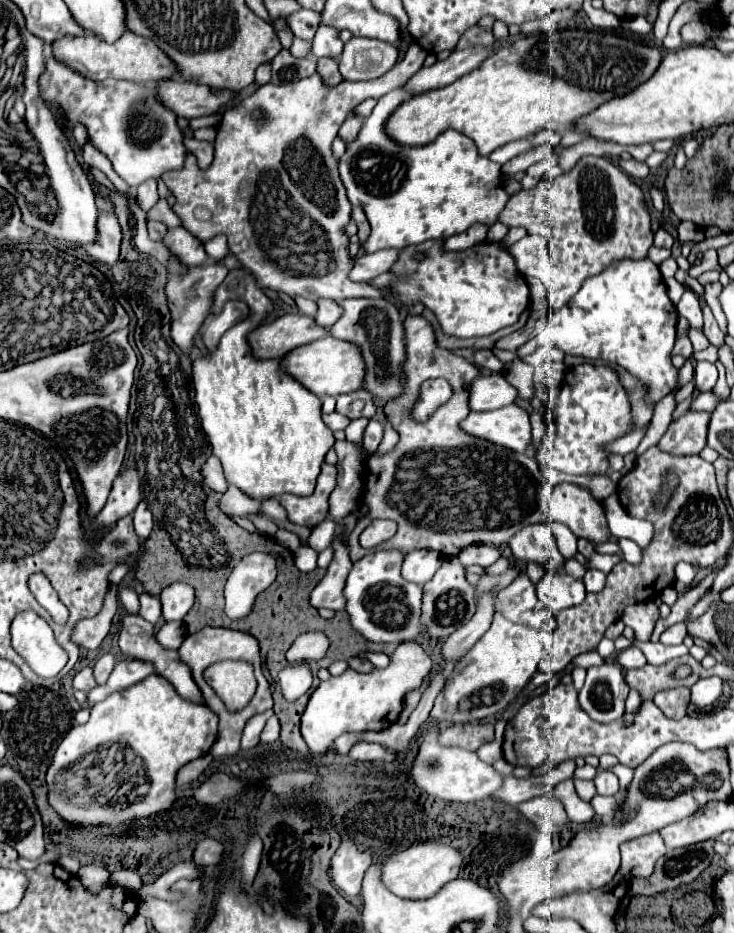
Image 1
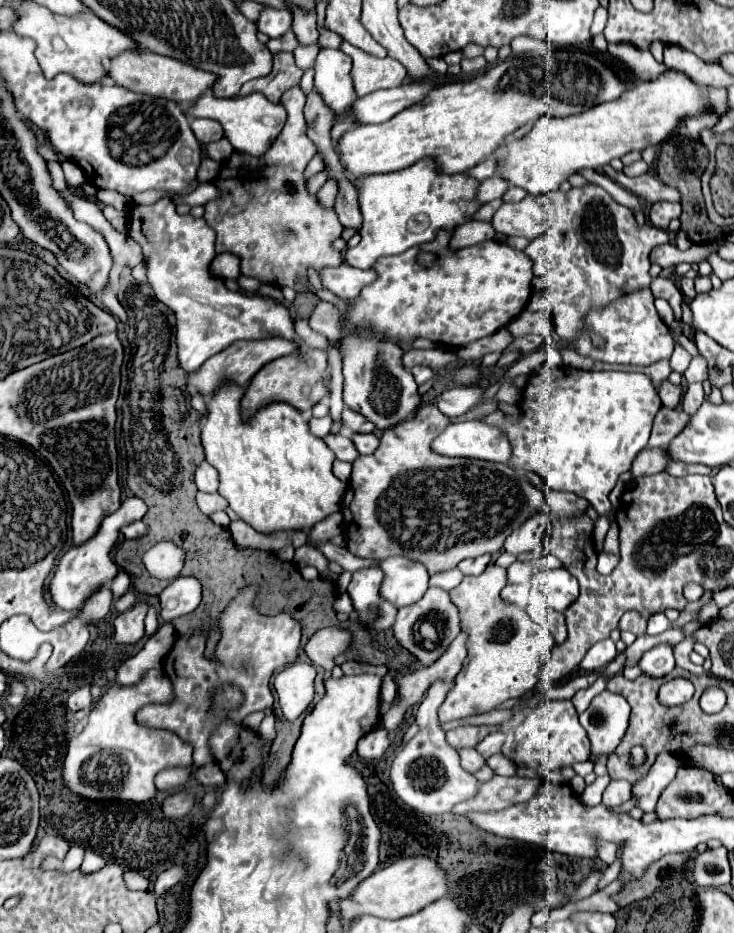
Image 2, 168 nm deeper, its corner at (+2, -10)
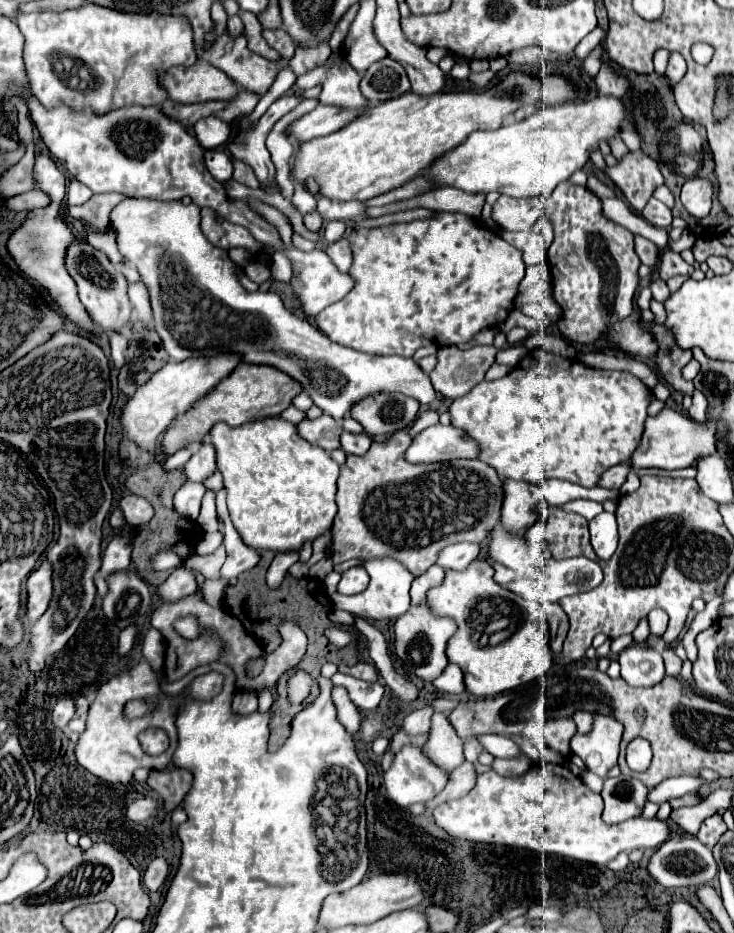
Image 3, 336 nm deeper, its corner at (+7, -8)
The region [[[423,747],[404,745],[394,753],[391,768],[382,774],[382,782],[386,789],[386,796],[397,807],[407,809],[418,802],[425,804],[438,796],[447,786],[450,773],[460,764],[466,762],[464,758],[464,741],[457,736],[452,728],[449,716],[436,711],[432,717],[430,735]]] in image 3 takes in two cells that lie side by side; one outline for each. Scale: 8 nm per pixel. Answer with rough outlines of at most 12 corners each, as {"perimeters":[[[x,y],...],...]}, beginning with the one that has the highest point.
{"perimeters":[[[436,711],[422,747],[452,772],[463,762],[464,741],[449,716]],[[404,745],[382,774],[386,796],[407,809],[438,796],[450,772],[421,746]]]}

